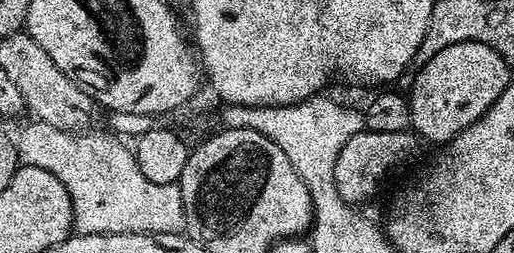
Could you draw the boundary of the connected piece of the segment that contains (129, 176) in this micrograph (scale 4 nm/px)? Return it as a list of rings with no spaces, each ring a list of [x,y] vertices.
[[[30,121],[16,135],[19,160],[27,167],[48,169],[48,173],[68,189],[74,231],[80,235],[177,235],[185,232],[181,186],[178,183],[156,185],[156,181],[148,181],[148,177],[140,173],[133,150],[125,147],[121,138],[105,130],[94,130],[75,133]]]

